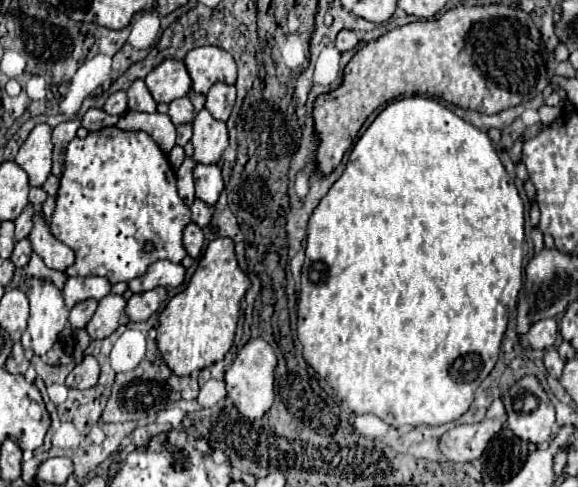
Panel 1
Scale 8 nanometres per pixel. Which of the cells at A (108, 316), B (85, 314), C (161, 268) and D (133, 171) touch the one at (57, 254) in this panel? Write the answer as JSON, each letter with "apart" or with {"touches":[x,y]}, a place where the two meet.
{"A":"apart","B":"apart","C":"apart","D":{"touches":[62,243]}}

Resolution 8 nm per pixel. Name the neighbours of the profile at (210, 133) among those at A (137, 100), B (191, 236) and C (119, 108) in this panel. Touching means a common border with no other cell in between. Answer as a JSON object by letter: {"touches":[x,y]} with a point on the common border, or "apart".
{"A":"apart","B":"apart","C":"apart"}

